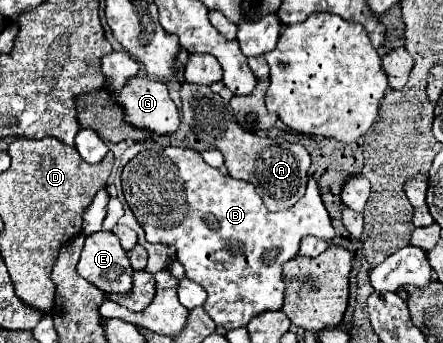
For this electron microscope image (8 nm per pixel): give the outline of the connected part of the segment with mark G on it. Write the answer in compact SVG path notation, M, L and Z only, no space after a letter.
M131 77L123 89L113 89L109 83L105 83L105 89L109 91L111 99L123 107L125 111L125 123L137 127L137 129L147 129L155 135L173 135L179 129L179 109L177 105L171 101L165 83L149 79L149 77Z

